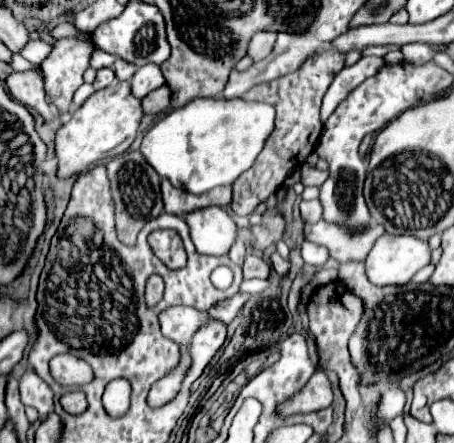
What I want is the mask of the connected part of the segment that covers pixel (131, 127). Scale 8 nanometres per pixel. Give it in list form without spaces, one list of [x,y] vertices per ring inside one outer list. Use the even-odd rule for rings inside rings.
[[[116,81],[106,89],[90,95],[84,105],[74,113],[72,121],[62,125],[56,133],[56,157],[58,157],[58,177],[68,179],[78,175],[90,165],[104,161],[116,155],[116,147],[122,147],[122,153],[132,145],[140,131],[140,121],[144,117],[142,101],[132,95],[128,81]]]

